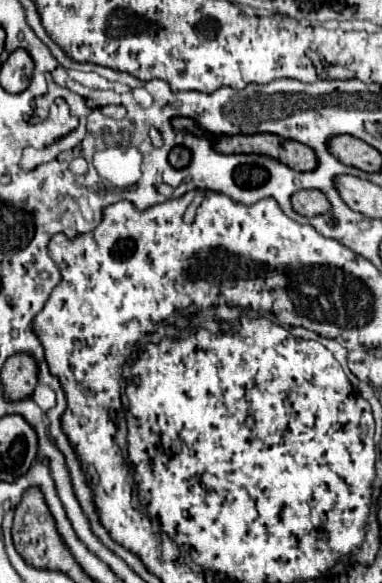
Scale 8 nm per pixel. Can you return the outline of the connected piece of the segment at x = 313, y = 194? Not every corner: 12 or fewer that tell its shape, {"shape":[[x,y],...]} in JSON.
{"shape":[[317,189],[297,191],[291,203],[305,217],[331,209],[325,193]]}

